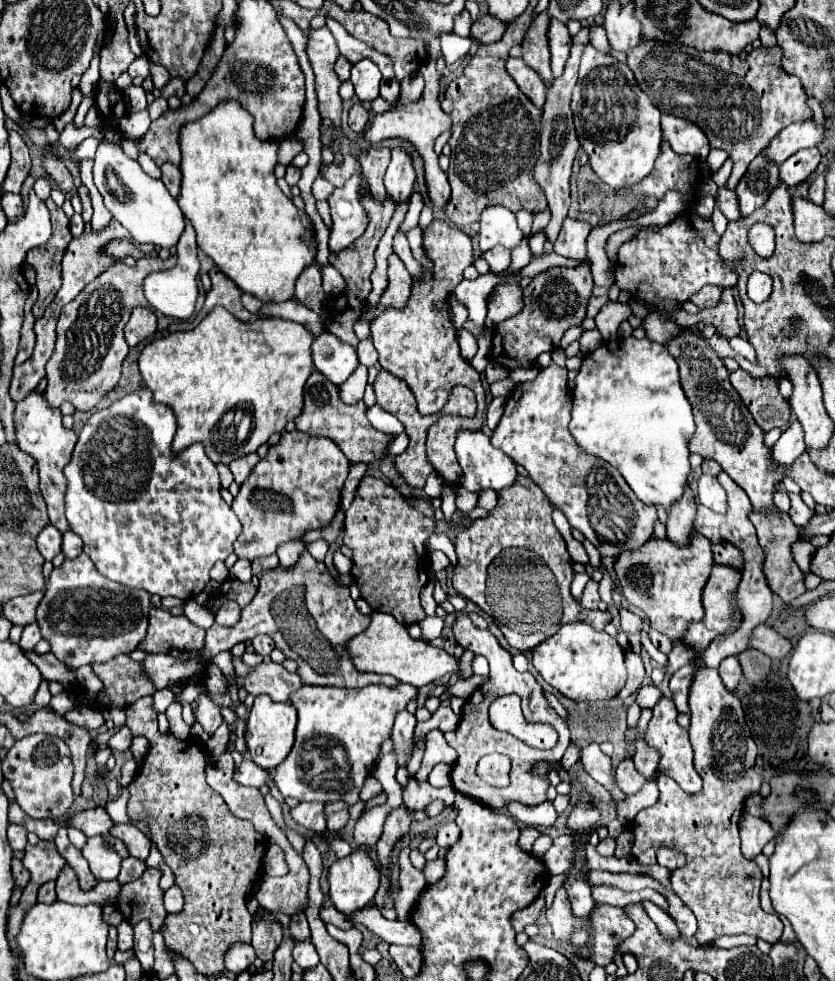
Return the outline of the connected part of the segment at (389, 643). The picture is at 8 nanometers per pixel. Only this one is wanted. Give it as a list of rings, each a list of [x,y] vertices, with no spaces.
[[[374,612],[372,614],[372,622],[370,626],[354,636],[348,642],[348,650],[352,654],[354,666],[360,672],[376,672],[376,674],[390,674],[396,680],[404,682],[404,684],[412,684],[416,688],[422,688],[434,680],[442,680],[448,678],[452,674],[456,674],[458,678],[466,680],[470,678],[472,672],[472,660],[474,654],[470,650],[465,650],[462,658],[456,658],[452,654],[448,654],[446,650],[434,646],[434,644],[426,644],[420,640],[414,640],[408,636],[406,628],[392,616],[392,614],[384,614],[384,612]]]

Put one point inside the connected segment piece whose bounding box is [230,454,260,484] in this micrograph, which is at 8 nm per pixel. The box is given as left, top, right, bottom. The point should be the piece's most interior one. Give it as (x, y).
(241, 467)

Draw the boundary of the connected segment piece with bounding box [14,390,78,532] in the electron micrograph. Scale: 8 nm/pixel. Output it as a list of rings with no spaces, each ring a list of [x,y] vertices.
[[[32,390],[24,400],[16,402],[14,410],[14,428],[16,428],[16,440],[18,446],[36,458],[38,470],[40,470],[40,490],[48,504],[48,516],[52,526],[56,526],[60,532],[68,530],[68,520],[64,516],[64,490],[66,490],[66,478],[62,474],[62,468],[66,462],[70,462],[70,454],[76,444],[76,434],[70,430],[64,430],[62,426],[62,412],[58,408],[50,408],[48,400],[42,392]]]

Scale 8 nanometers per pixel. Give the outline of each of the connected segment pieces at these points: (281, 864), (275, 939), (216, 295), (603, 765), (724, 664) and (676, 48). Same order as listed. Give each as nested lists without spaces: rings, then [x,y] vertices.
[[[270,844],[268,852],[268,862],[266,862],[266,874],[268,876],[286,876],[288,874],[288,864],[286,864],[286,854],[280,846]]]
[[[264,914],[260,920],[252,922],[252,946],[262,962],[272,960],[282,938],[284,938],[284,926],[270,914]]]
[[[212,268],[210,270],[210,278],[212,278],[212,290],[206,294],[206,302],[204,302],[204,310],[212,310],[212,306],[220,304],[224,306],[228,312],[232,312],[238,320],[242,322],[250,322],[252,316],[250,312],[242,306],[240,302],[240,296],[242,296],[242,290],[226,276],[222,274],[218,268]]]
[[[588,744],[584,750],[582,750],[582,764],[586,768],[586,772],[596,780],[600,782],[608,792],[610,792],[610,798],[614,804],[622,802],[628,798],[628,794],[622,794],[618,790],[618,784],[616,784],[616,778],[614,778],[614,768],[612,768],[612,760],[610,756],[606,756],[598,744]]]
[[[736,656],[724,658],[724,660],[720,662],[718,672],[720,672],[720,678],[722,678],[722,682],[724,682],[724,686],[726,686],[728,690],[734,690],[734,688],[738,686],[740,678],[742,678],[742,668],[740,668]]]
[[[642,40],[638,46],[628,50],[628,68],[634,72],[636,82],[640,88],[650,96],[652,104],[662,114],[672,114],[678,118],[686,118],[706,130],[710,148],[722,148],[734,160],[732,174],[726,182],[726,190],[736,190],[738,180],[744,176],[748,162],[756,154],[760,154],[768,142],[780,134],[780,130],[792,122],[810,118],[810,108],[806,104],[806,92],[800,86],[800,80],[788,76],[782,66],[782,50],[780,46],[772,48],[758,48],[750,54],[736,56],[736,54],[722,54],[720,50],[698,50],[688,44],[666,44],[660,40]]]

